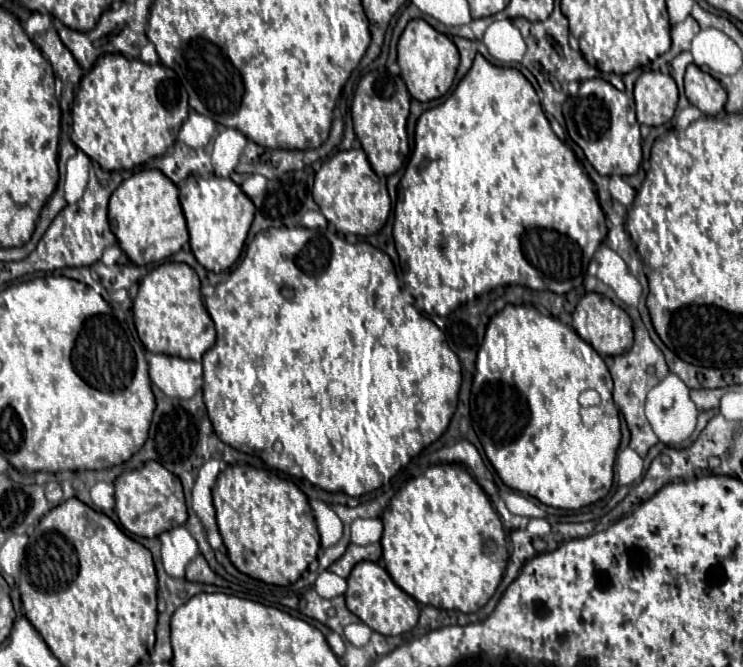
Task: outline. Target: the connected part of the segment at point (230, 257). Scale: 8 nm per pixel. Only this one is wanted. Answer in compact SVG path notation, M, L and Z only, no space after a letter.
M189 177L179 187L179 201L187 219L191 251L195 259L211 273L221 273L241 257L249 227L253 223L255 205L231 179Z

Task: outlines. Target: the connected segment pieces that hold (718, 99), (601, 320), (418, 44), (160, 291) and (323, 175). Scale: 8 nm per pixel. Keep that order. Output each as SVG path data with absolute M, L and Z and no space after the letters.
M697 65L687 67L685 95L691 105L709 117L719 115L727 103L727 93L721 83L715 81L709 73L703 73Z
M587 293L581 297L573 311L573 329L587 341L599 355L623 355L633 345L633 323L631 317L617 305L611 303L611 299L599 295L599 293Z
M413 19L413 21L409 21L409 25L405 27L405 31L399 39L397 53L399 53L397 63L401 69L401 77L411 93L411 97L415 97L417 101L431 101L431 99L443 97L451 89L455 71L459 65L459 53L447 35L437 33L423 19Z
M163 263L145 275L145 279L139 285L137 299L133 301L133 321L135 321L135 329L137 329L141 343L151 353L163 353L163 355L173 355L181 359L201 361L203 353L209 351L215 343L215 325L203 305L199 277L185 263Z
M351 149L351 151L339 151L329 161L323 163L319 173L315 175L313 185L313 199L319 205L321 213L329 223L335 225L341 233L353 233L353 235L373 235L377 233L391 211L391 199L369 165L369 159L363 149Z

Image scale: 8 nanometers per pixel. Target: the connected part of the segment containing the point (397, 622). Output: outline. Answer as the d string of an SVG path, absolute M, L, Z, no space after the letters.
M361 561L353 567L351 575L347 577L347 609L357 615L365 625L369 625L373 631L381 635L401 635L415 629L419 619L419 607L417 601L407 595L401 587L395 585L395 581L389 577L389 573L371 561Z

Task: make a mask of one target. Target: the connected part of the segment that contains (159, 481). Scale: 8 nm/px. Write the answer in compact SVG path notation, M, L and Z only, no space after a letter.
M149 461L143 465L143 469L121 473L115 481L115 501L115 511L121 525L139 537L159 537L159 533L165 533L167 529L187 521L187 505L181 481L157 461Z

